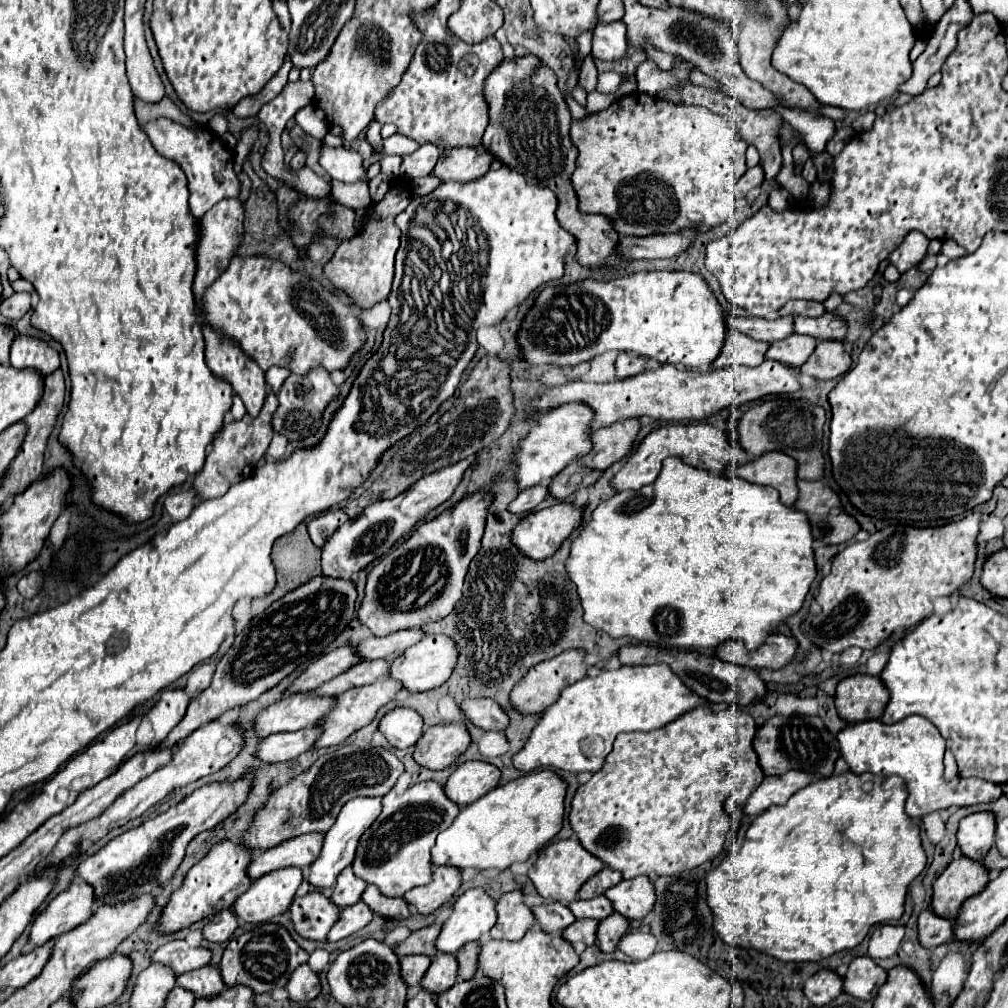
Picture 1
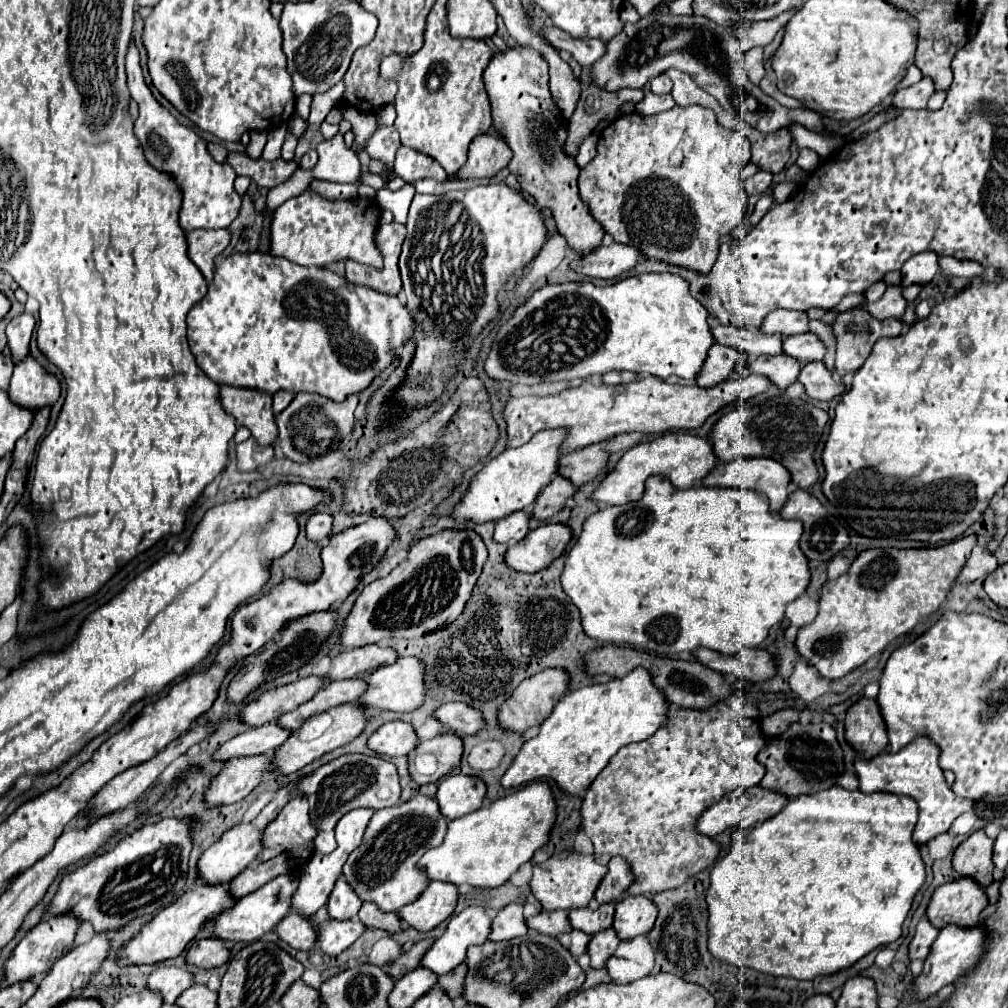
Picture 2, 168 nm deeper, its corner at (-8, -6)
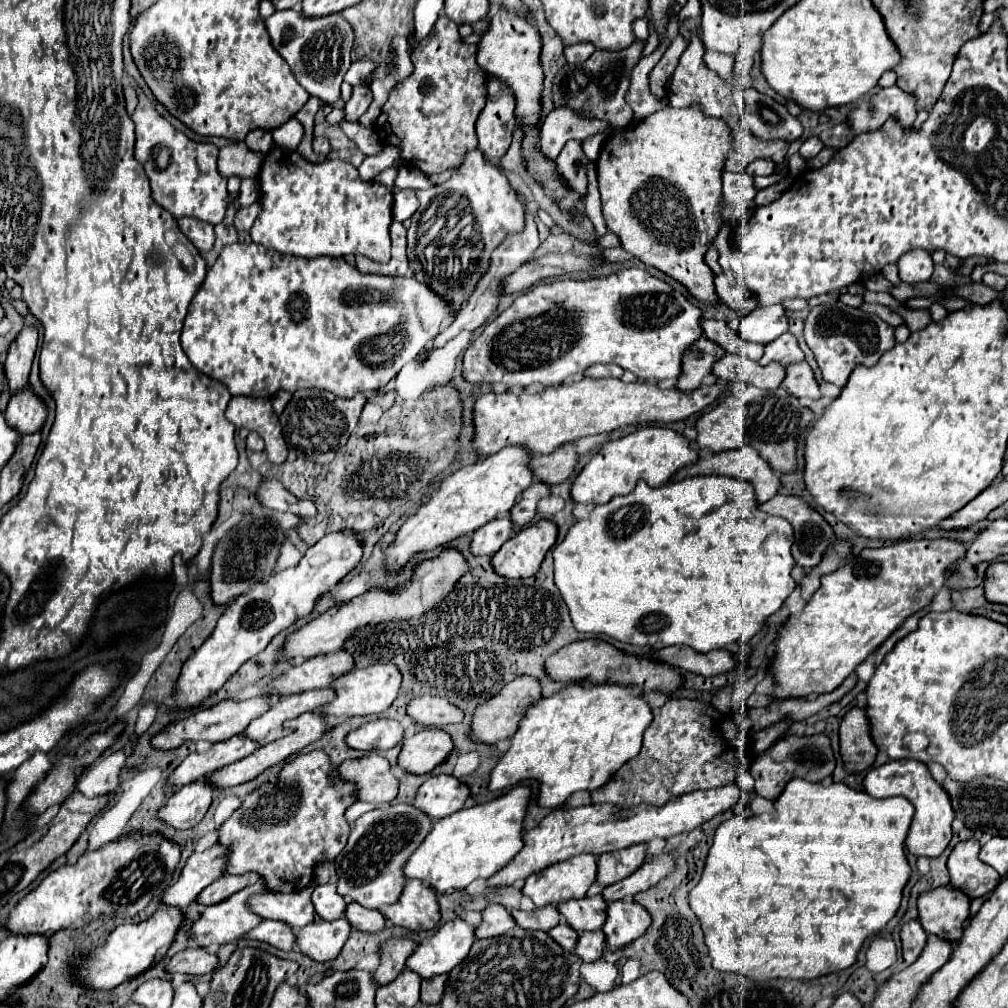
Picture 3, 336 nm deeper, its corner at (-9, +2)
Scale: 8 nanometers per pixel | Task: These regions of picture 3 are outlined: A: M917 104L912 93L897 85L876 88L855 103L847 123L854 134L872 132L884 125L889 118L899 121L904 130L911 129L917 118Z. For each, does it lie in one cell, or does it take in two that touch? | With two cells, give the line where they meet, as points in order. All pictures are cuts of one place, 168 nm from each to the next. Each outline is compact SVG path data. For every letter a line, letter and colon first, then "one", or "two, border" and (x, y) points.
A: one

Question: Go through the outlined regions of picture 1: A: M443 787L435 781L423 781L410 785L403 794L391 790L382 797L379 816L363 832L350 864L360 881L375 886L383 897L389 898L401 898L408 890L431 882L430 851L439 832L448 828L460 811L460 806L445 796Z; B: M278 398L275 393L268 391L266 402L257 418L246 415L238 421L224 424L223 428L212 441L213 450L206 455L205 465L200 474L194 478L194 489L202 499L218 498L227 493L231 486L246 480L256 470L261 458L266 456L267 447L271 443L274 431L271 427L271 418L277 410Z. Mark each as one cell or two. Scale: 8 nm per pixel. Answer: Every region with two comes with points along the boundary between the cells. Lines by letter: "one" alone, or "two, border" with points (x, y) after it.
A: one
B: one

